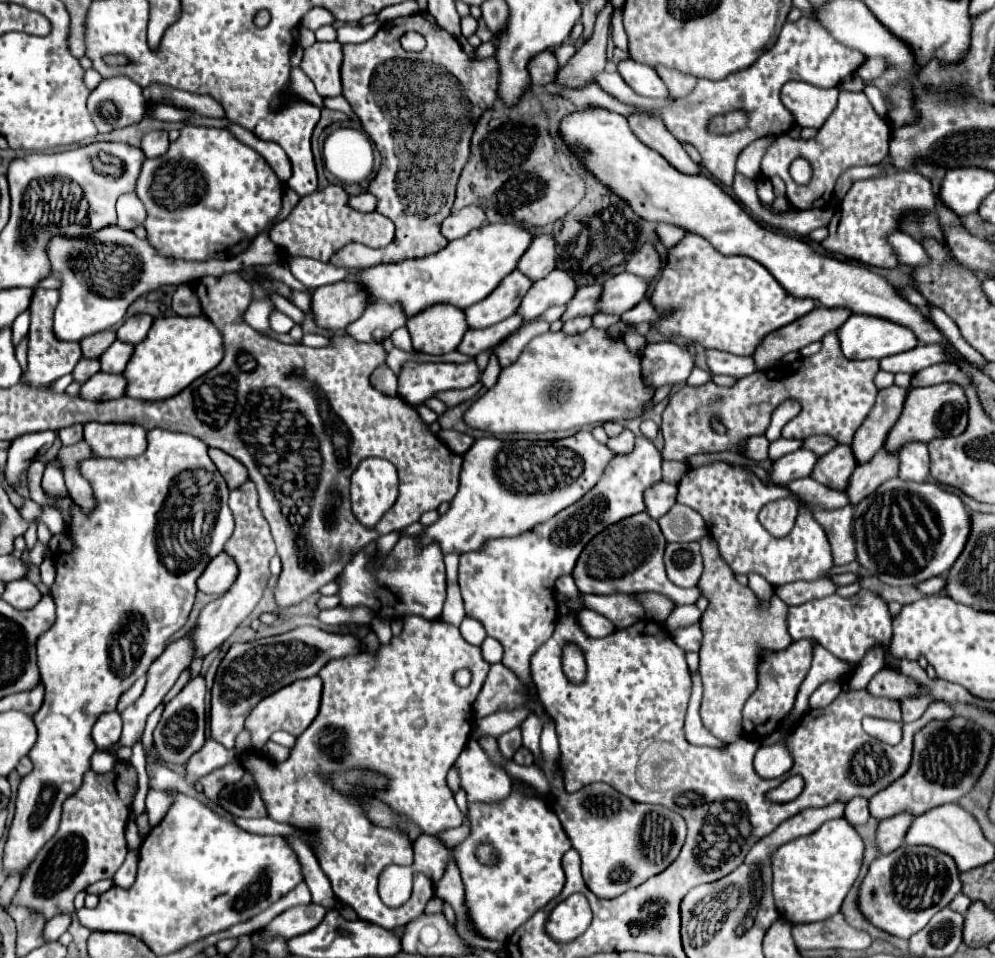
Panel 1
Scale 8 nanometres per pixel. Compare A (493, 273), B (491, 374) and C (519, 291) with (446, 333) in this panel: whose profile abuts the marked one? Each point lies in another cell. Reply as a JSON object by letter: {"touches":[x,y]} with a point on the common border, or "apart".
{"A":{"touches":[438,303]},"B":"apart","C":{"touches":[466,320]}}

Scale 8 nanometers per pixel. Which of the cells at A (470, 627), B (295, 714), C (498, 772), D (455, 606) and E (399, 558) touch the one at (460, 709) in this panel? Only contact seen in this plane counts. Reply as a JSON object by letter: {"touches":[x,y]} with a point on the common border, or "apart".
{"A":{"touches":[464,638]},"B":{"touches":[318,708]},"C":{"touches":[461,751]},"D":{"touches":[447,623]},"E":{"touches":[420,617]}}

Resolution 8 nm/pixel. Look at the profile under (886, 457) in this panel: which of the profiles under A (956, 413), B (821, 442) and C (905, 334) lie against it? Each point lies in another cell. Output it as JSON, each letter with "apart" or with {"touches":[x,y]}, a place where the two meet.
{"A":{"touches":[890,451]},"B":"apart","C":"apart"}

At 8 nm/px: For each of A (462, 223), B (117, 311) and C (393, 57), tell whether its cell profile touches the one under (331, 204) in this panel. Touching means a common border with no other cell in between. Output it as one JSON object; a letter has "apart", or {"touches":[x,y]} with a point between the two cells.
{"A":"apart","B":{"touches":[274,243]},"C":{"touches":[367,245]}}

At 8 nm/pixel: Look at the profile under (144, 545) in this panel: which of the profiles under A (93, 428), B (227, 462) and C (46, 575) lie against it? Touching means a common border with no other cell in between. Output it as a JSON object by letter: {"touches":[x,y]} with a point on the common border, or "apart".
{"A":{"touches":[127,457]},"B":{"touches":[218,470]},"C":{"touches":[56,571]}}

